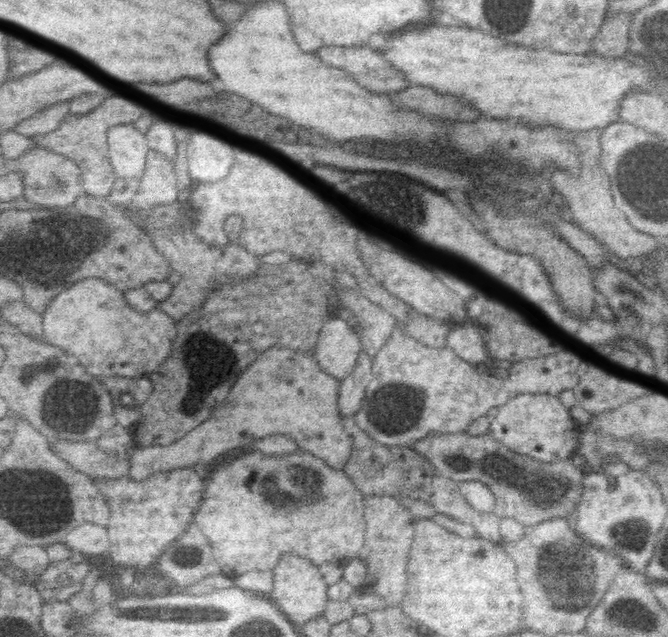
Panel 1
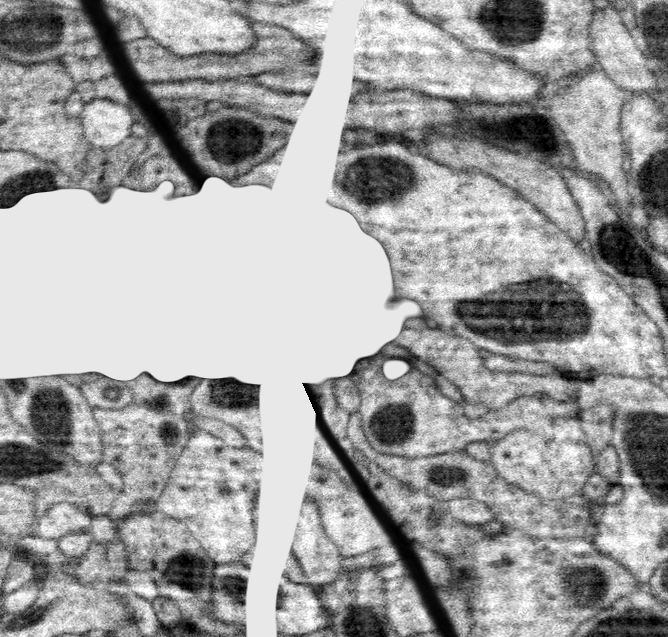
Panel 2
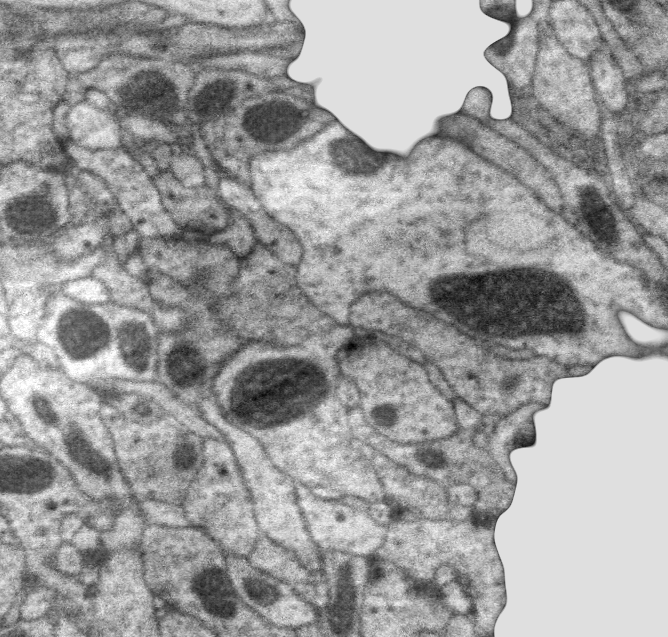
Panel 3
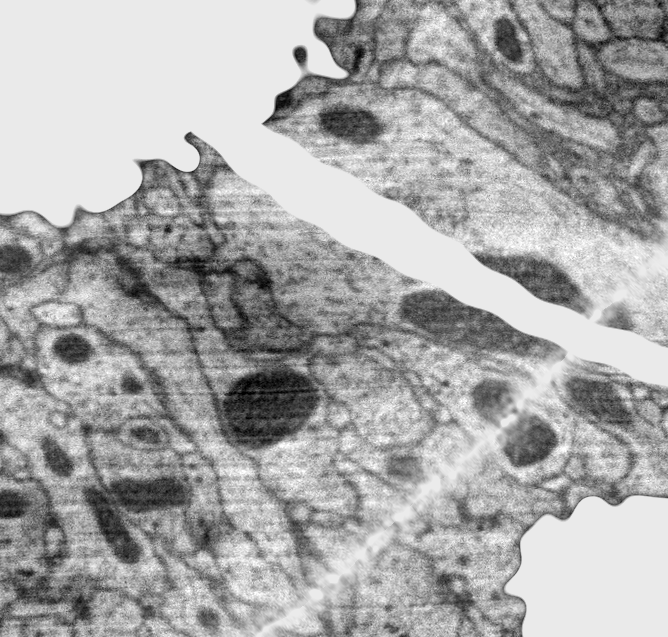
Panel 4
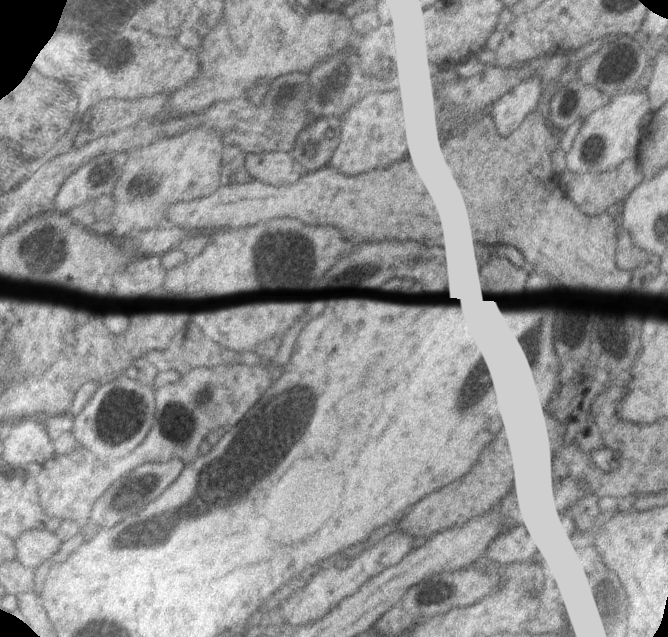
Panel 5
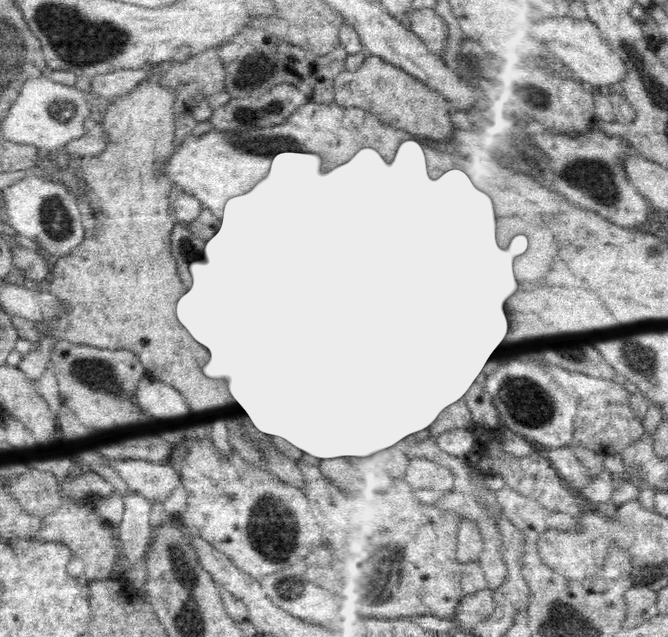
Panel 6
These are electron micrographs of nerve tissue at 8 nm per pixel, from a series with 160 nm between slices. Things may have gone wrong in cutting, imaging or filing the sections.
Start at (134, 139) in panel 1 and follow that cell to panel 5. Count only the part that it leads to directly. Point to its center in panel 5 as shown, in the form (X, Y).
(656, 213)

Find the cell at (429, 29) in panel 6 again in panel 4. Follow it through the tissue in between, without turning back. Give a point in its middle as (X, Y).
(439, 35)

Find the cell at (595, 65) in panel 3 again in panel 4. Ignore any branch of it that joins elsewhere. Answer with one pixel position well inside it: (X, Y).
(589, 25)

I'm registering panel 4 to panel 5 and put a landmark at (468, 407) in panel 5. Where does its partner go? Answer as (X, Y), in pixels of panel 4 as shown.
(353, 112)

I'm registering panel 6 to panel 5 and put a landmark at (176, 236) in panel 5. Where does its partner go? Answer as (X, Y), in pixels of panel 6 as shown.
(298, 483)

